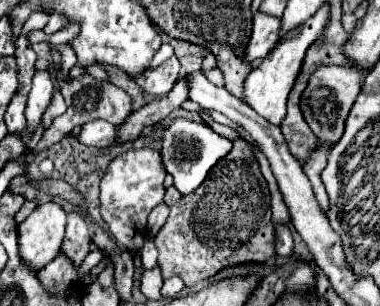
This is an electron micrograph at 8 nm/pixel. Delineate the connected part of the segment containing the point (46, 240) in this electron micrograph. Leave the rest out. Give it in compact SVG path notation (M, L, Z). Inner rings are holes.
M56 202L40 204L20 226L20 256L32 266L42 268L60 252L68 216Z

